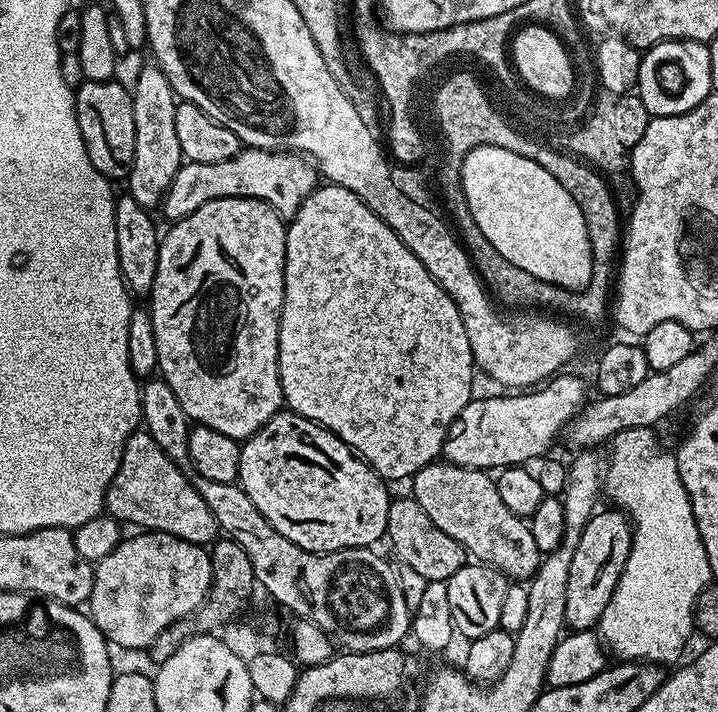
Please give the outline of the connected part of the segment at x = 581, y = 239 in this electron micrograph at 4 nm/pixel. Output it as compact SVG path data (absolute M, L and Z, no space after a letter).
M482 145L473 149L464 160L461 184L478 230L494 250L502 254L502 258L521 268L525 277L545 280L548 284L569 290L588 287L594 271L594 253L592 243L588 241L588 228L580 222L584 219L584 210L554 174L548 174L538 162L521 154L494 145Z

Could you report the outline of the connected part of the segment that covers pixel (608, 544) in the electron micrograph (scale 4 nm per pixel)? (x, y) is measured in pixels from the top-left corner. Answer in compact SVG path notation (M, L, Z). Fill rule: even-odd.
M619 510L612 512L597 511L586 522L582 530L582 538L578 538L578 546L574 550L574 558L570 558L570 582L566 582L566 614L565 625L572 630L592 630L599 625L602 614L618 586L620 576L624 573L624 567L628 561L628 555L632 549L632 530L627 515Z

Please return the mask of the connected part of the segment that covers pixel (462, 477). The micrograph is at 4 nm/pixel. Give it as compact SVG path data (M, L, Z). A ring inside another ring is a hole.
M433 462L411 477L411 484L410 495L418 502L418 506L422 506L430 522L434 522L434 526L438 526L442 534L450 534L450 538L461 544L473 561L497 568L516 582L527 581L540 569L542 554L534 543L534 534L528 529L528 520L506 507L506 502L502 502L502 497L496 489L495 479L487 471L463 468L447 462Z

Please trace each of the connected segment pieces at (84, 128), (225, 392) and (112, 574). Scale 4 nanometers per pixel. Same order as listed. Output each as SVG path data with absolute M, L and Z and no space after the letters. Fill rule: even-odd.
M119 79L85 80L81 88L75 89L76 117L86 154L94 166L109 182L127 181L136 149L136 127L134 126L134 102L132 92L119 84Z
M245 196L211 200L188 216L171 225L172 229L163 233L158 254L158 270L150 293L150 311L154 338L158 342L158 368L164 372L163 383L182 402L182 410L189 421L205 428L213 428L226 434L232 440L243 442L257 432L270 418L285 407L284 391L280 381L280 311L284 309L284 237L286 224L279 212L263 200L251 200Z
M140 530L135 534L137 536L129 540L128 537L121 539L120 545L106 554L106 558L95 561L94 586L87 607L92 621L109 645L144 650L154 638L158 638L158 634L162 634L162 630L166 630L166 626L178 622L178 618L191 616L208 599L208 589L212 587L212 557L207 547L174 538L165 532Z

